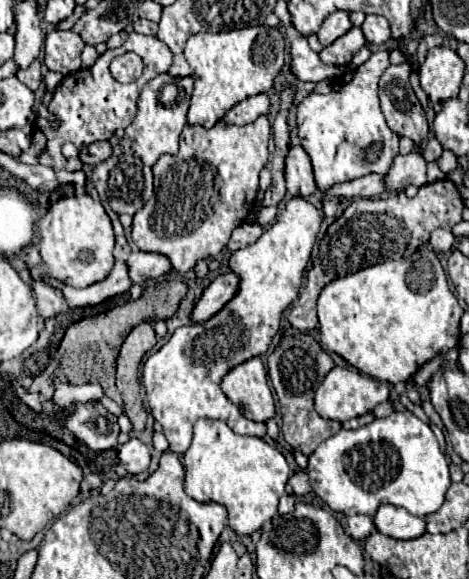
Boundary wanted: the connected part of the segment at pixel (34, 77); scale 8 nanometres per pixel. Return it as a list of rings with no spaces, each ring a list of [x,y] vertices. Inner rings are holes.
[[[34,60],[32,64],[30,64],[30,68],[20,68],[18,72],[16,72],[16,76],[18,76],[18,80],[22,82],[22,84],[26,84],[30,90],[38,90],[40,88],[40,84],[42,84],[42,74],[40,74],[40,60]]]

